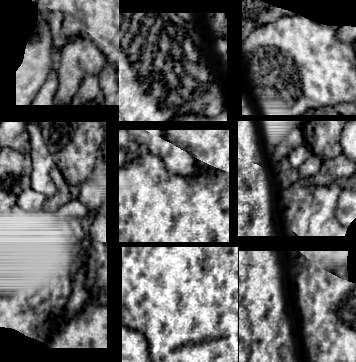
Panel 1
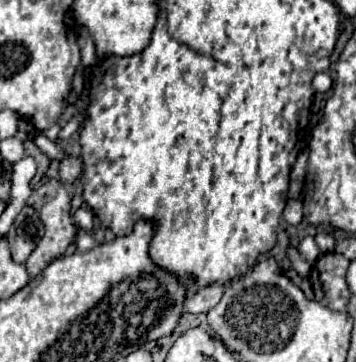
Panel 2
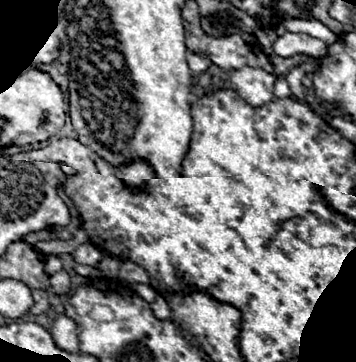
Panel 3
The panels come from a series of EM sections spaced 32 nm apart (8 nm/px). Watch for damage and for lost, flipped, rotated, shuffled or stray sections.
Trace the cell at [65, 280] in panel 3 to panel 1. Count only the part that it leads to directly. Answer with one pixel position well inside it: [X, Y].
[312, 165]

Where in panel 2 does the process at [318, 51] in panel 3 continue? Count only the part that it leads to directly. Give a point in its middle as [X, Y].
[11, 150]

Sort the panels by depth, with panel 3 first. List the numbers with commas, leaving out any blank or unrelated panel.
3, 1, 2

